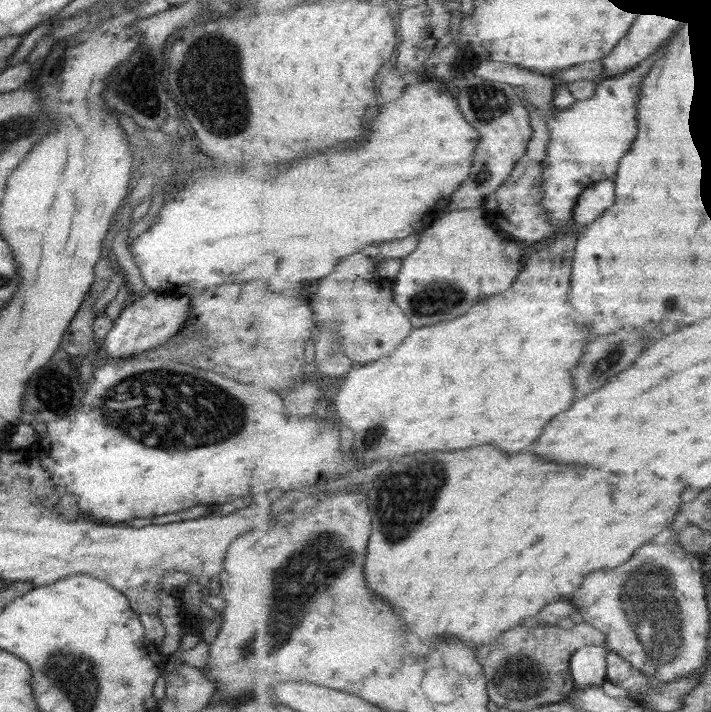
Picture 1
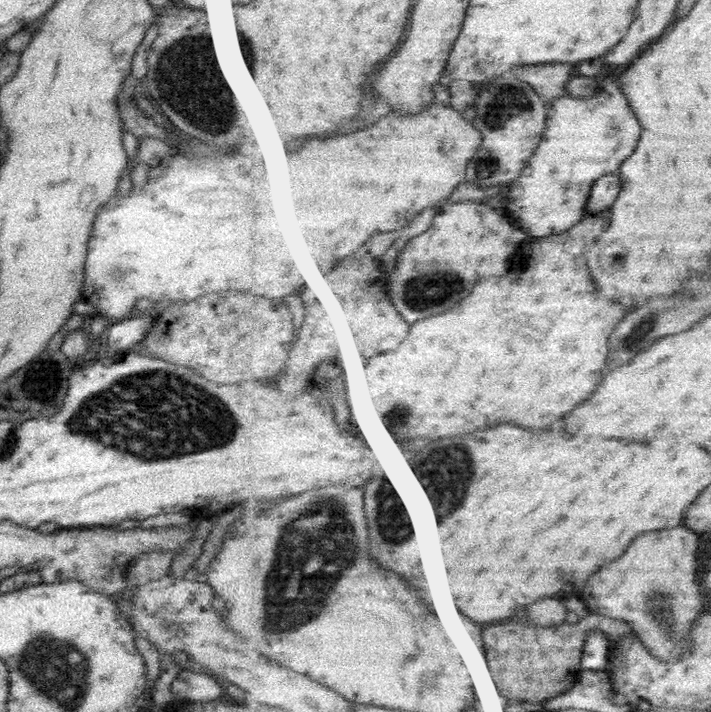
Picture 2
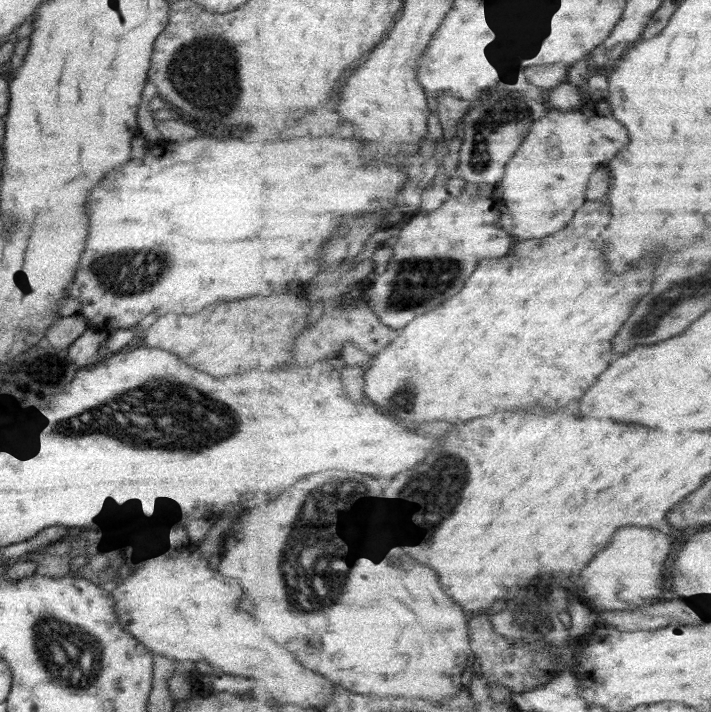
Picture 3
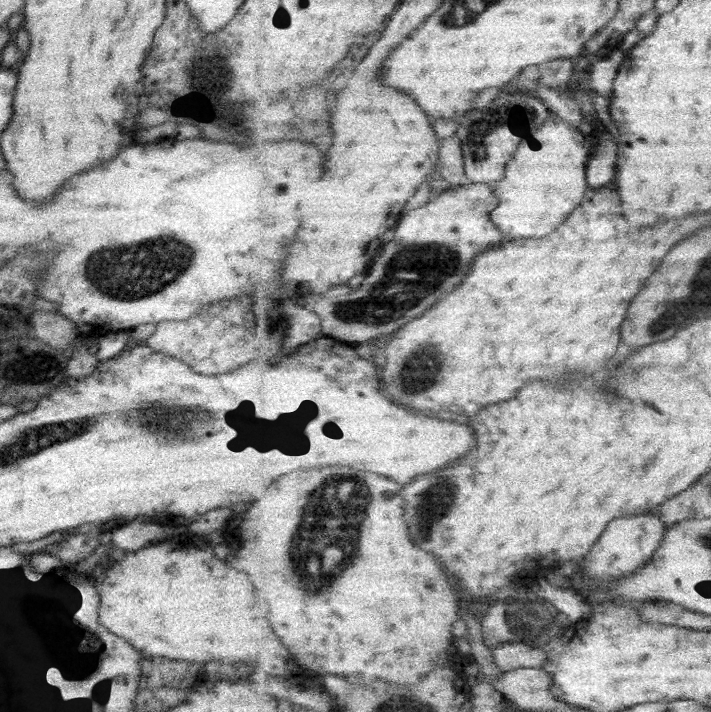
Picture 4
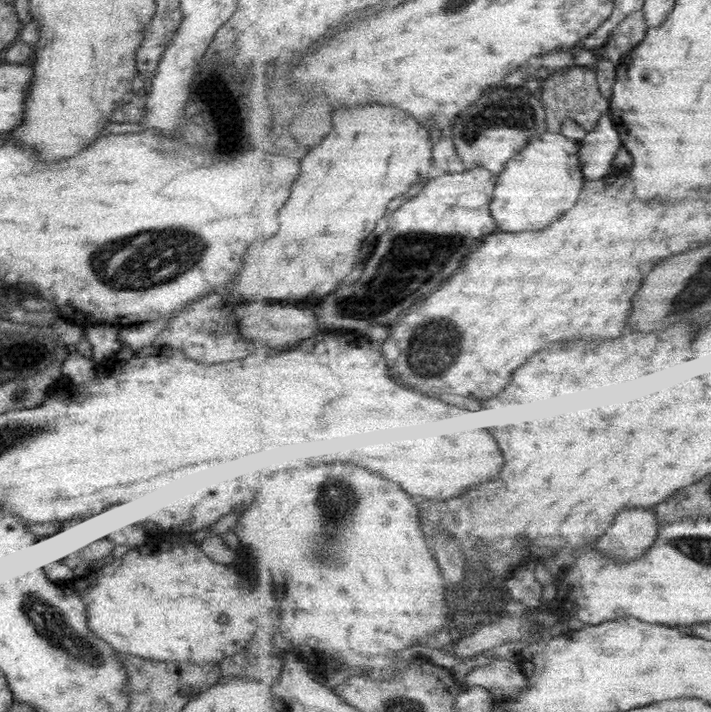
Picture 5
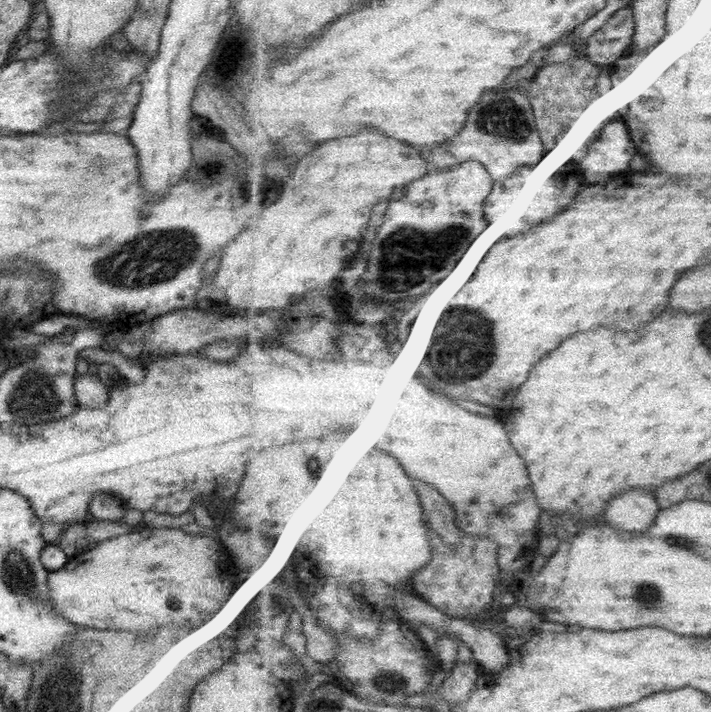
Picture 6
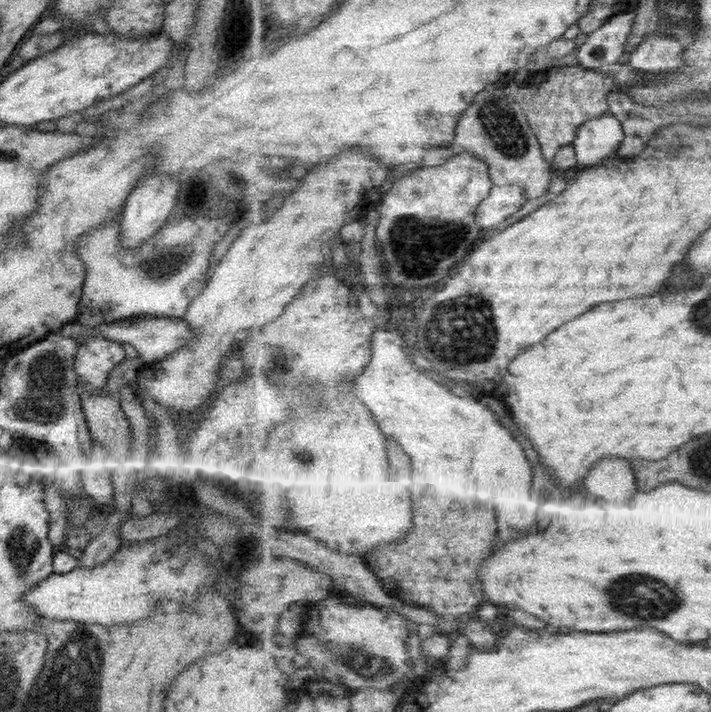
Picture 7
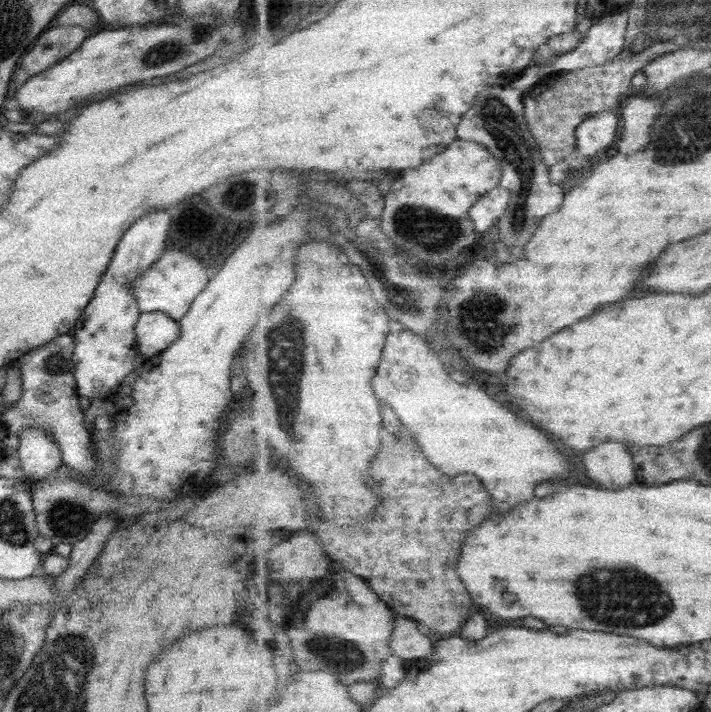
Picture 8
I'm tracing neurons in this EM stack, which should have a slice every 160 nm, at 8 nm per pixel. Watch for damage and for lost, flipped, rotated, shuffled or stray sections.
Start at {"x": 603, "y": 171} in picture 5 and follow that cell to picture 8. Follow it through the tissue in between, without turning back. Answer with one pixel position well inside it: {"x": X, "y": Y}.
{"x": 599, "y": 132}

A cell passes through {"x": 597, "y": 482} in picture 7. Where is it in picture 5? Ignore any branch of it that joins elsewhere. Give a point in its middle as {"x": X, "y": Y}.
{"x": 631, "y": 537}

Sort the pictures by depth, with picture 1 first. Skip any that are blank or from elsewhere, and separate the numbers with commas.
1, 2, 3, 4, 5, 6, 7, 8

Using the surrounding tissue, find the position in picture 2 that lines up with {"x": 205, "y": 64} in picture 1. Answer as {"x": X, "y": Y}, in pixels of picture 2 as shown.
{"x": 194, "y": 68}

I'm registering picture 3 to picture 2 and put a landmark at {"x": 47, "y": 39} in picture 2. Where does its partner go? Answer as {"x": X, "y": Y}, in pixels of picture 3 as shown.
{"x": 62, "y": 34}

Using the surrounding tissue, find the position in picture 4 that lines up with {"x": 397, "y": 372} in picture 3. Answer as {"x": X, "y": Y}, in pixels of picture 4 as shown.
{"x": 397, "y": 372}

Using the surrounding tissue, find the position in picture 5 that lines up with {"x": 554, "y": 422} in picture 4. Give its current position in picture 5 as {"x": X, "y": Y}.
{"x": 557, "y": 431}

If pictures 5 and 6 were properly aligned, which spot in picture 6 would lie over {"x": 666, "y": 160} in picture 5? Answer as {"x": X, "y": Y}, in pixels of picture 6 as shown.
{"x": 675, "y": 168}

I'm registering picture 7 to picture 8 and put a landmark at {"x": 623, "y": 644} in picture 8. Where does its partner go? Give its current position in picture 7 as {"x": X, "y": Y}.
{"x": 628, "y": 644}

